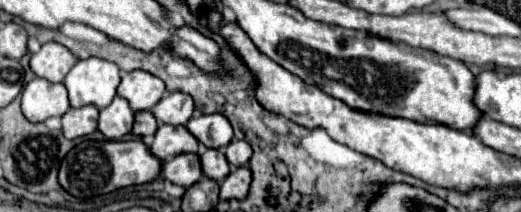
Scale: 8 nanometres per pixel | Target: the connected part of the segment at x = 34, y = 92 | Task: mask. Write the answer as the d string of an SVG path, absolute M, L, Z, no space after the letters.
M34 77L22 91L22 113L32 123L46 121L48 117L62 117L68 107L68 91L62 83Z

